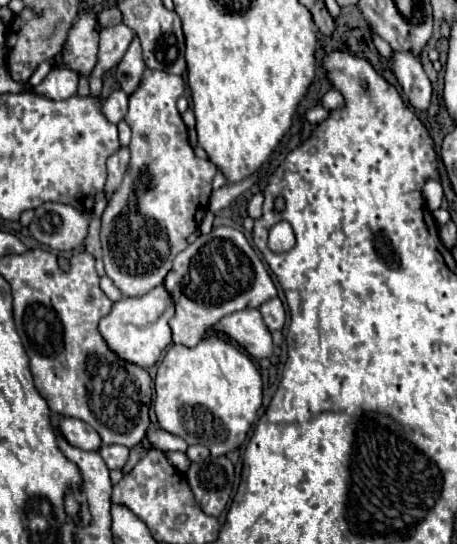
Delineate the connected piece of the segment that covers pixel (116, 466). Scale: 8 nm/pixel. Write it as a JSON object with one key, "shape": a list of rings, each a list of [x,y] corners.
{"shape":[[[102,446],[98,450],[98,454],[104,458],[104,462],[108,464],[110,470],[122,470],[122,466],[128,460],[130,450],[126,446]]]}

